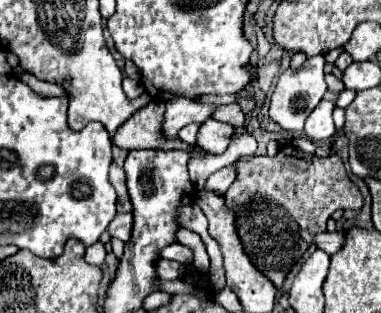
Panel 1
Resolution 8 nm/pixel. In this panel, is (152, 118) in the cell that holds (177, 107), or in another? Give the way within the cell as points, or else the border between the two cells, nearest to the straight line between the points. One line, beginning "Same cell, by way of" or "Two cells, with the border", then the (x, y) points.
Two cells, with the border (165, 103), (165, 114), (163, 117), (161, 129), (163, 137), (165, 139), (168, 139), (169, 141), (180, 140)

